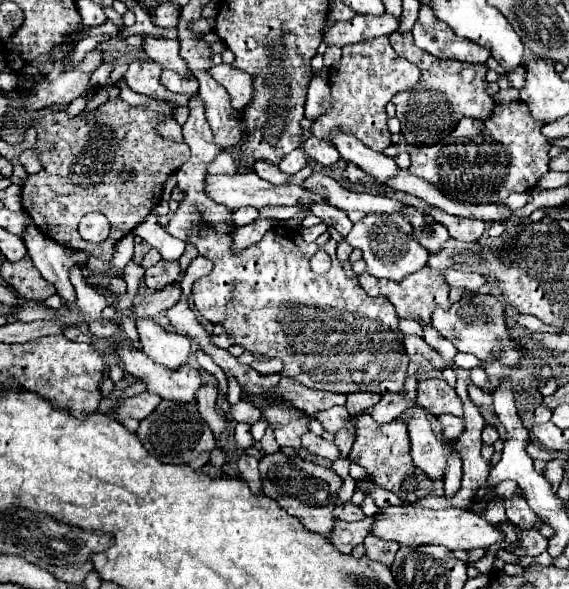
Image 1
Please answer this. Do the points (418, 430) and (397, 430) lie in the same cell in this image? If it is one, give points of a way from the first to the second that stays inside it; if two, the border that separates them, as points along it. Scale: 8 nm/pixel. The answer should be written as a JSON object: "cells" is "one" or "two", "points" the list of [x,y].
{"cells":"two","points":[[406,420],[414,465],[423,470],[433,480],[444,479]]}

